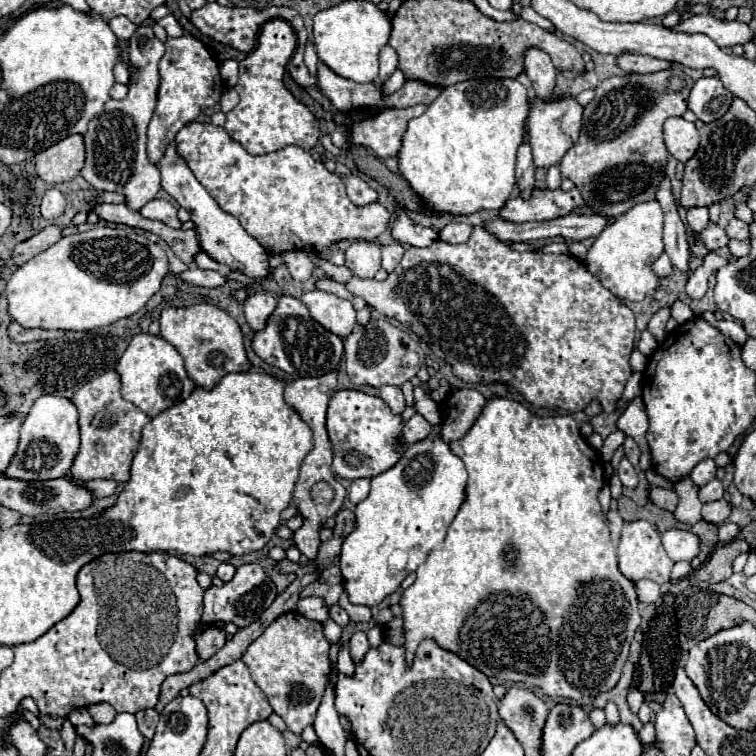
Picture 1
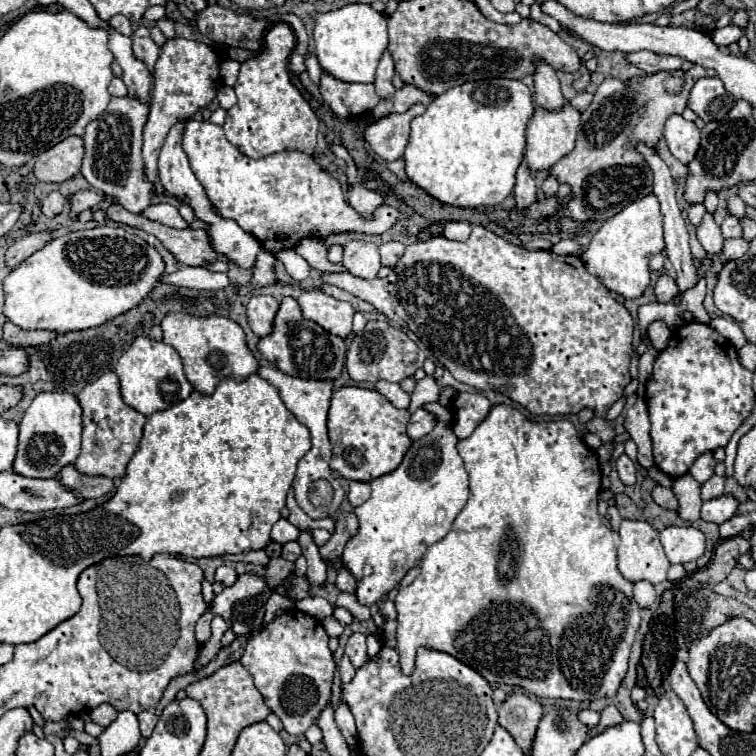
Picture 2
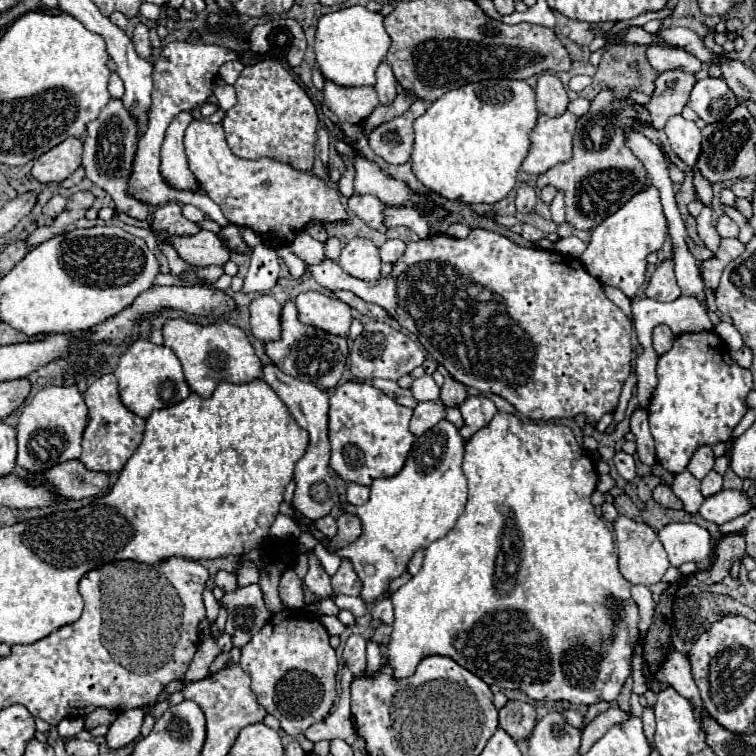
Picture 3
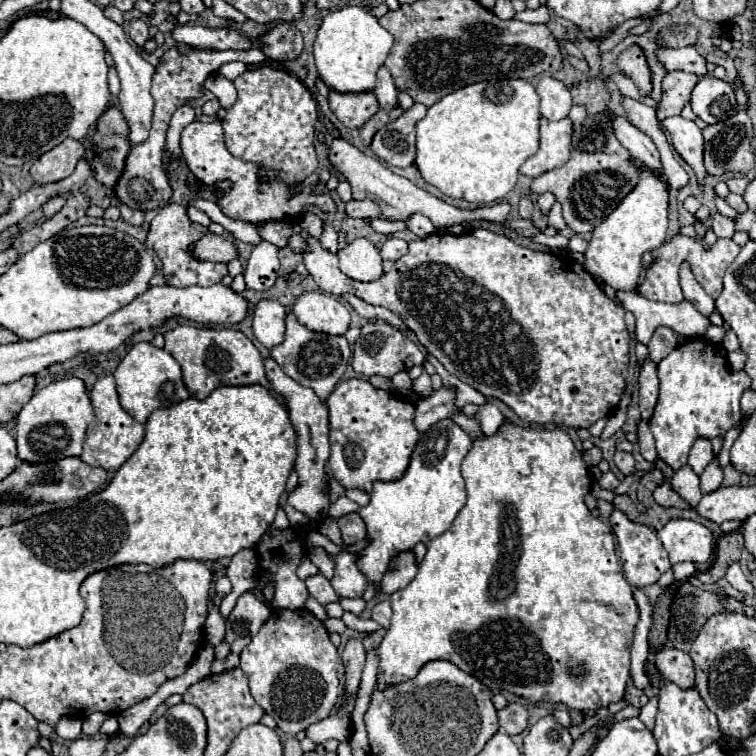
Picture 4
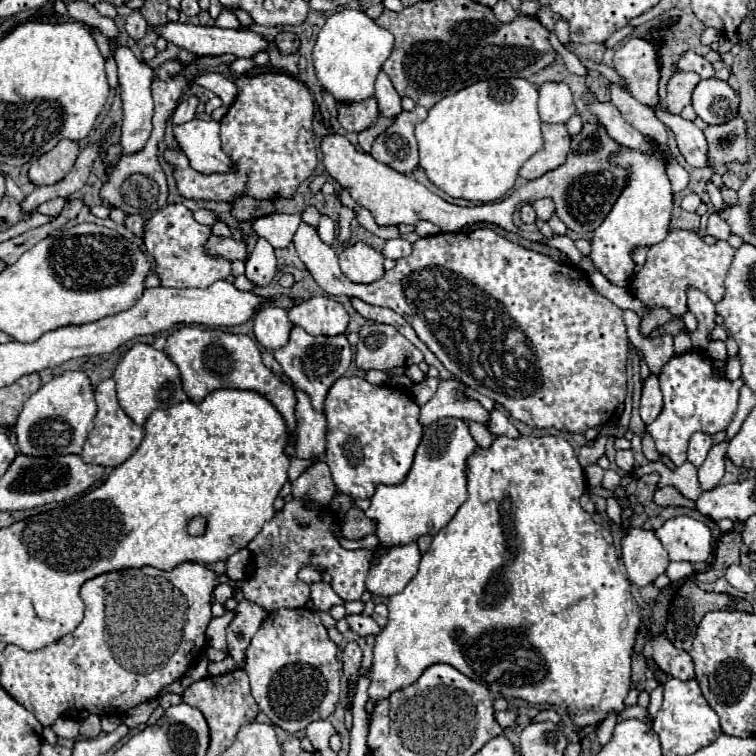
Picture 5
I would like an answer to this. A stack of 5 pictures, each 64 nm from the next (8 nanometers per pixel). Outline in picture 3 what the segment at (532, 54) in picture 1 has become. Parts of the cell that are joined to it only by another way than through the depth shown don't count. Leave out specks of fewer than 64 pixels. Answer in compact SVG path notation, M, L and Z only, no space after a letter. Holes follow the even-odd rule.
M544 72L538 76L536 84L536 102L538 112L546 116L562 116L568 108L568 94L564 90L564 84L550 72Z

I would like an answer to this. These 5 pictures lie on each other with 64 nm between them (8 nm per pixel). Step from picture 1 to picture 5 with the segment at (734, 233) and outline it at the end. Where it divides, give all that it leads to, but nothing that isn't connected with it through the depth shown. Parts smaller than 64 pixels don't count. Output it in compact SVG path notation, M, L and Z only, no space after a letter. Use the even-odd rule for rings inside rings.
M712 212L712 214L708 216L706 232L708 232L710 236L714 236L716 240L728 240L728 236L730 236L730 226L728 226L716 212Z

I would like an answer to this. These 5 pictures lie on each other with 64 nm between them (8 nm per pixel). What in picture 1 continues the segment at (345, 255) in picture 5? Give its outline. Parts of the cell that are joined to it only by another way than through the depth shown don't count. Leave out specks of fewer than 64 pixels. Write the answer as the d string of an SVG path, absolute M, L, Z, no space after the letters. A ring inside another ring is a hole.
M352 242L346 248L346 266L358 278L374 278L380 270L380 246L374 242Z

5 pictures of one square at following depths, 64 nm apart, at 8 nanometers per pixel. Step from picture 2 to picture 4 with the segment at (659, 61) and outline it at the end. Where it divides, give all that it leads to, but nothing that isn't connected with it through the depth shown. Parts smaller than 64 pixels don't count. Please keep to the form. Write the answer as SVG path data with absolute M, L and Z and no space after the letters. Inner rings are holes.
M692 46L686 48L660 48L658 60L664 64L668 72L682 70L682 72L694 72L698 76L706 76L706 58L700 56Z

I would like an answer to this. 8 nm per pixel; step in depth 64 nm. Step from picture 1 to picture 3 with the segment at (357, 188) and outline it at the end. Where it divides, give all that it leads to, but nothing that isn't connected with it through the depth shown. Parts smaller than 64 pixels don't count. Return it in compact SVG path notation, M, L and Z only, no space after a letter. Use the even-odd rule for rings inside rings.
M354 194L348 200L348 210L354 212L358 218L362 218L370 228L378 232L386 232L388 228L384 226L384 216L382 216L382 204L376 200L376 196L358 196Z

